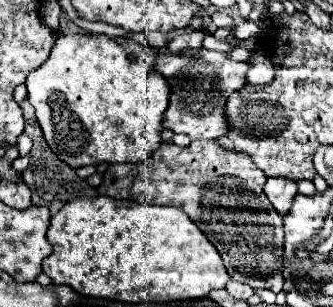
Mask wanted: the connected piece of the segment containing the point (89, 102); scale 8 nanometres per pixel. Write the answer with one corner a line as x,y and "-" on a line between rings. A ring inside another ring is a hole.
65,34
59,36
51,56
41,68
29,72
29,102
37,112
37,122
49,148
71,168
101,162
139,162
149,158
161,144
163,112
169,104
167,80
153,68
159,48
143,46
129,38
109,38
105,34

